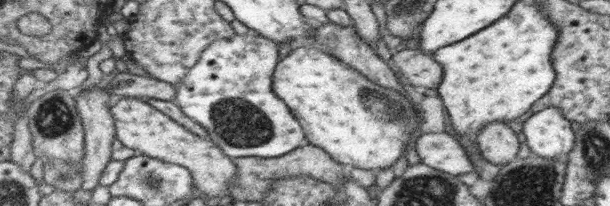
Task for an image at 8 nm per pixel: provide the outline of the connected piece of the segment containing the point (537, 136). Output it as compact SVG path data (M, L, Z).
M548 108L532 113L521 128L530 154L557 160L572 150L572 128L560 109Z

